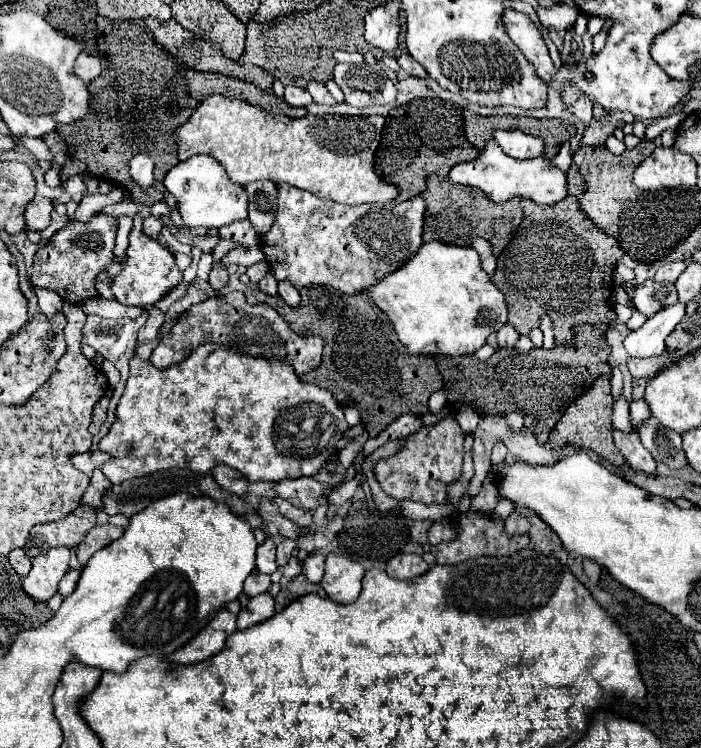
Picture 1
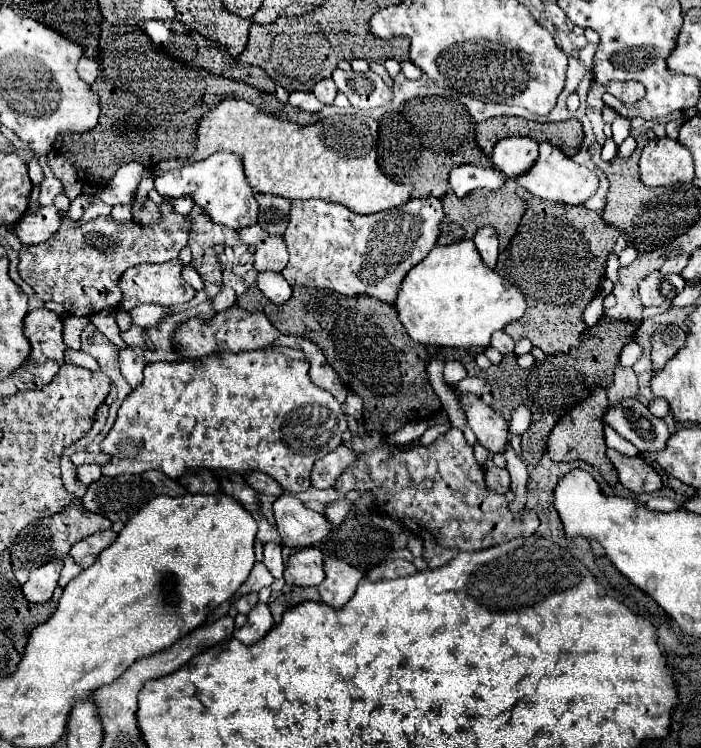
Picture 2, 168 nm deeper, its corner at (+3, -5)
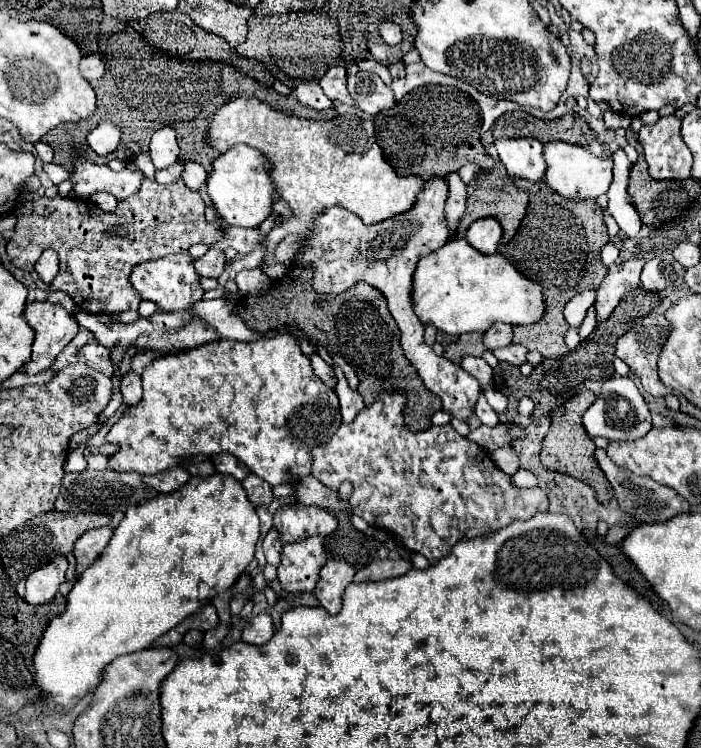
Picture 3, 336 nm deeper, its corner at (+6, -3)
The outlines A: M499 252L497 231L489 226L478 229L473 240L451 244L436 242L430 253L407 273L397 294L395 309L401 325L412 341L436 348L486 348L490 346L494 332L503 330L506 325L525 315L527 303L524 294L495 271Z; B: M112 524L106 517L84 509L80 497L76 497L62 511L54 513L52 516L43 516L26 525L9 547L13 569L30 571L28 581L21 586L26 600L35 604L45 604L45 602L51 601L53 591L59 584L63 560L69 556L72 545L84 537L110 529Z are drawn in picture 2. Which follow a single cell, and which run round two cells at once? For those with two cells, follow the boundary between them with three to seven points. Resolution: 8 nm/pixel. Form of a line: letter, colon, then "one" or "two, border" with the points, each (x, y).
A: two, border (473, 240), (481, 260), (489, 267), (494, 268)
B: two, border (62, 561), (50, 560), (30, 571)

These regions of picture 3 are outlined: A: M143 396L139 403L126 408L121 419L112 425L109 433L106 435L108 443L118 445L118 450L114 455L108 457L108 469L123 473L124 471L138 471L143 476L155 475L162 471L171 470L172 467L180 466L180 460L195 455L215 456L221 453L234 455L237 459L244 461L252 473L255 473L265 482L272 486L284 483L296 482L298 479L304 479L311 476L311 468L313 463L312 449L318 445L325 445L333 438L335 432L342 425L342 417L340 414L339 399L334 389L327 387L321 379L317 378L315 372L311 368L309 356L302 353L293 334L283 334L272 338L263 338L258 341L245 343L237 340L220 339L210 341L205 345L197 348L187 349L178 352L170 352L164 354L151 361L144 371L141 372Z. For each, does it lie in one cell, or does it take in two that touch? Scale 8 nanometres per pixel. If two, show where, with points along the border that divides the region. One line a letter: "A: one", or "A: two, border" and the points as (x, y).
A: one

